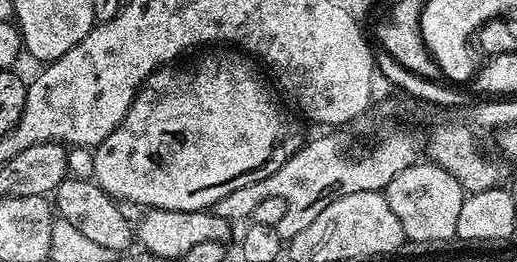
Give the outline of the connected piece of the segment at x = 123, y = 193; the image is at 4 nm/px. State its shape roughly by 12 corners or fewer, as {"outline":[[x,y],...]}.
{"outline":[[240,50],[165,66],[94,149],[113,200],[202,212],[301,121]]}

